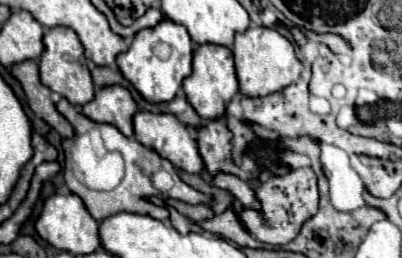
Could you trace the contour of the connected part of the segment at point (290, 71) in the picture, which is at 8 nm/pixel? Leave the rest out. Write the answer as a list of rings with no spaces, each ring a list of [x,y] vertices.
[[[250,26],[246,32],[238,32],[232,52],[234,52],[234,62],[236,62],[236,76],[238,76],[240,92],[246,96],[262,98],[272,92],[280,92],[282,88],[290,86],[292,82],[300,78],[302,62],[296,58],[294,46],[274,28]]]

